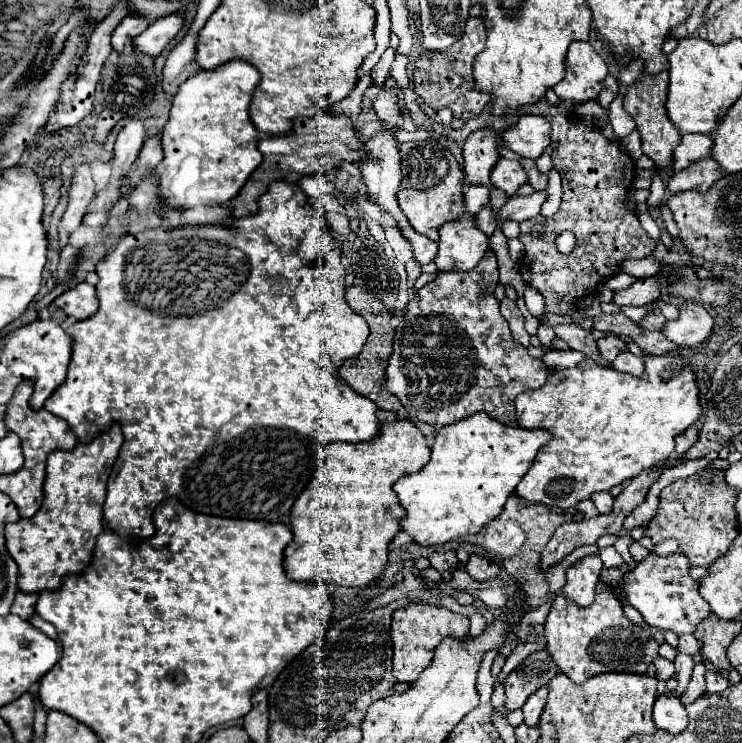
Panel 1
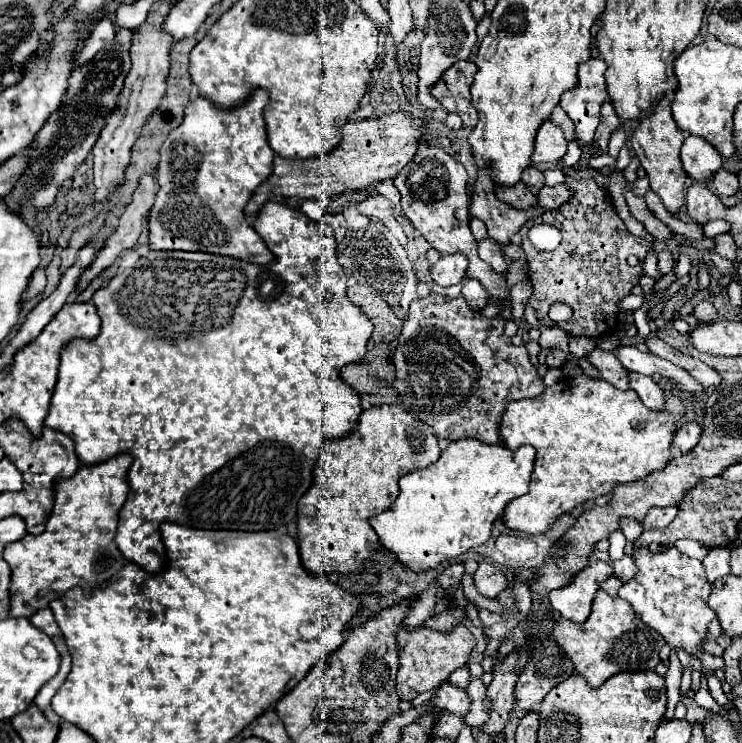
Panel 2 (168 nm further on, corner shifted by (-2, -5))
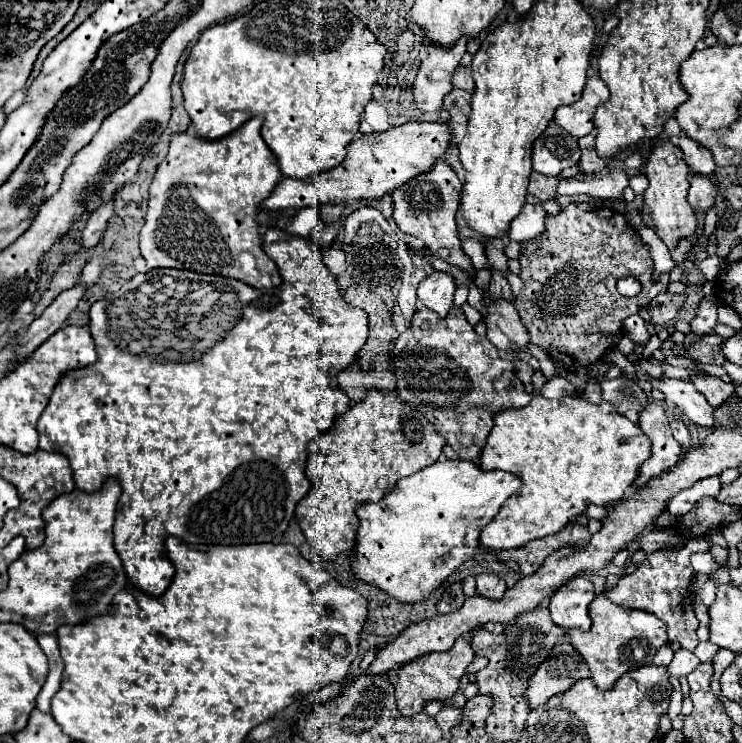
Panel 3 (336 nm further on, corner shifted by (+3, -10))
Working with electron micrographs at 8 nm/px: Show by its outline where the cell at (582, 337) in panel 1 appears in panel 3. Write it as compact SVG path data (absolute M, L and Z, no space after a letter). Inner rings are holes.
M626 377L618 379L604 379L602 381L602 397L616 405L618 413L626 415L634 423L638 423L638 411L646 405L648 395Z

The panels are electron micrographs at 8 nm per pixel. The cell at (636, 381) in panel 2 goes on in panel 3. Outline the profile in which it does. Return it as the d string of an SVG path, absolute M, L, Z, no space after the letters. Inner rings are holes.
M648 401L646 407L640 411L640 421L638 423L640 423L642 431L652 441L652 455L642 465L642 473L638 475L638 483L634 483L634 487L642 487L652 477L662 475L672 465L676 465L680 455L682 455L682 447L672 437L672 431L670 431L668 419L666 419L666 411L660 403Z

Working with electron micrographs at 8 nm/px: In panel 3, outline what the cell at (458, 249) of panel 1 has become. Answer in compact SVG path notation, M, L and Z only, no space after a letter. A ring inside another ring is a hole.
M434 271L428 275L420 287L418 287L418 299L434 313L440 317L446 317L448 311L452 309L452 297L456 291L456 281L450 273L444 271Z

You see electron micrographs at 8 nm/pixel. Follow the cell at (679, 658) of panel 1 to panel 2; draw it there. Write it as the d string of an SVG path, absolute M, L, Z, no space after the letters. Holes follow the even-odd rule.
M685 698L683 702L685 702L685 706L687 706L687 718L685 718L685 720L687 720L689 724L699 724L699 726L703 726L705 722L711 720L711 712L705 710L705 708L701 708L701 706L697 706L697 702L695 702L693 698Z

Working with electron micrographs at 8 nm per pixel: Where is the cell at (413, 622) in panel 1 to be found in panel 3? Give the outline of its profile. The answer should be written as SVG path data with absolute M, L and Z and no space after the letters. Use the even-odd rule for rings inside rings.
M458 637L454 647L448 651L426 653L420 659L414 659L414 661L408 661L400 667L390 669L388 679L394 685L398 711L402 715L416 715L422 711L422 705L426 701L432 701L432 699L448 701L454 695L454 691L458 689L458 681L464 675L466 667L472 663L472 659L474 659L474 649L470 647L470 643L464 637Z

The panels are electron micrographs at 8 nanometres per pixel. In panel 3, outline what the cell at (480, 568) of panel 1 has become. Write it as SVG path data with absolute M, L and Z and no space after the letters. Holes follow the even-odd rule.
M476 575L476 593L482 595L482 597L488 597L488 599L500 599L506 591L506 583L504 579L496 577L496 575Z

